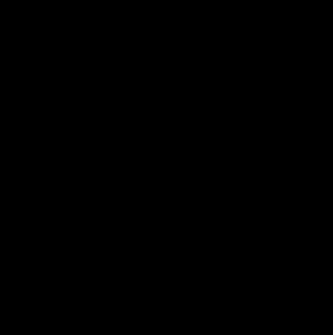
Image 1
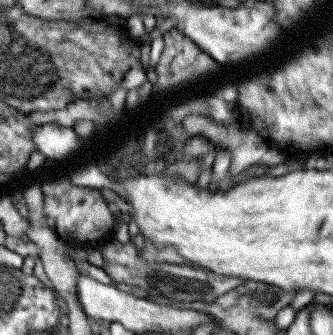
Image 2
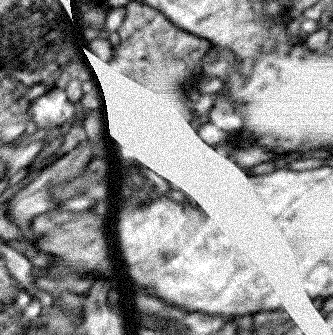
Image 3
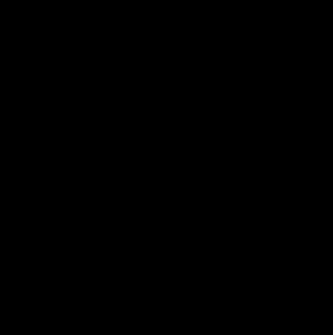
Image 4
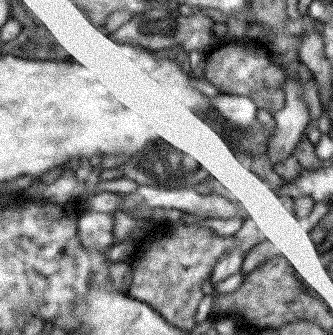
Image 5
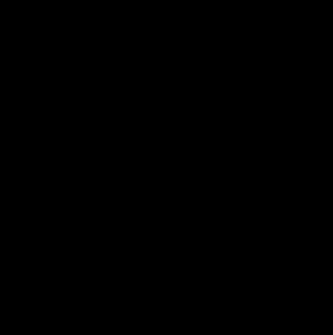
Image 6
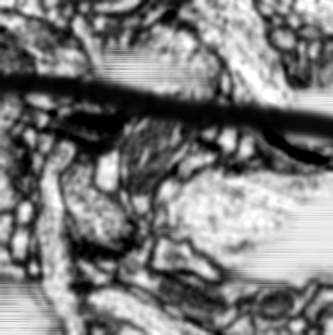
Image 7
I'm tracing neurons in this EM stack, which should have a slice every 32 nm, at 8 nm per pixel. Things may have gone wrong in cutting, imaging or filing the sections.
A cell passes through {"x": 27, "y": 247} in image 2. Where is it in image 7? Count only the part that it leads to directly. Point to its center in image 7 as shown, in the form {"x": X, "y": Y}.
{"x": 19, "y": 241}

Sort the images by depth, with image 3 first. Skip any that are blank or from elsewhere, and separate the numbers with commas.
3, 5, 2, 7

